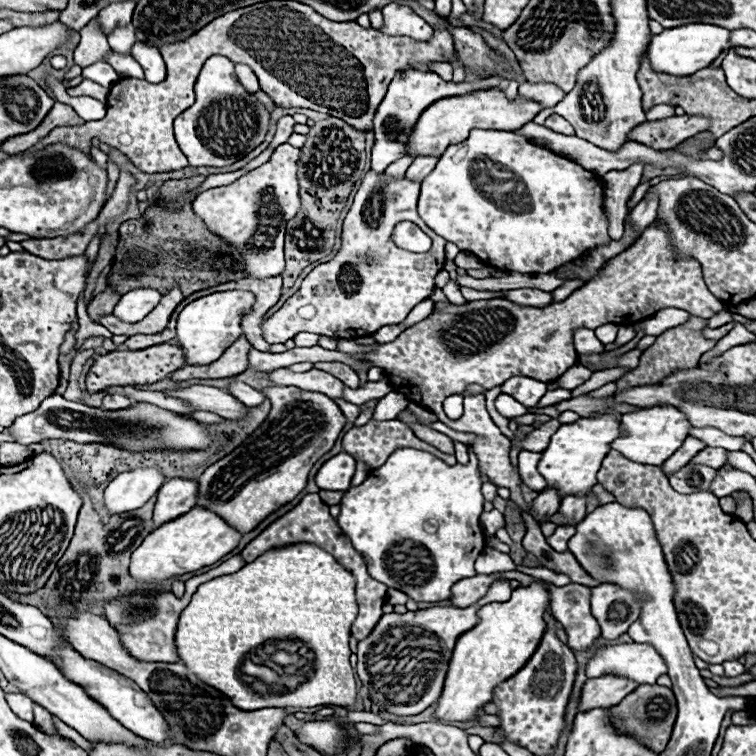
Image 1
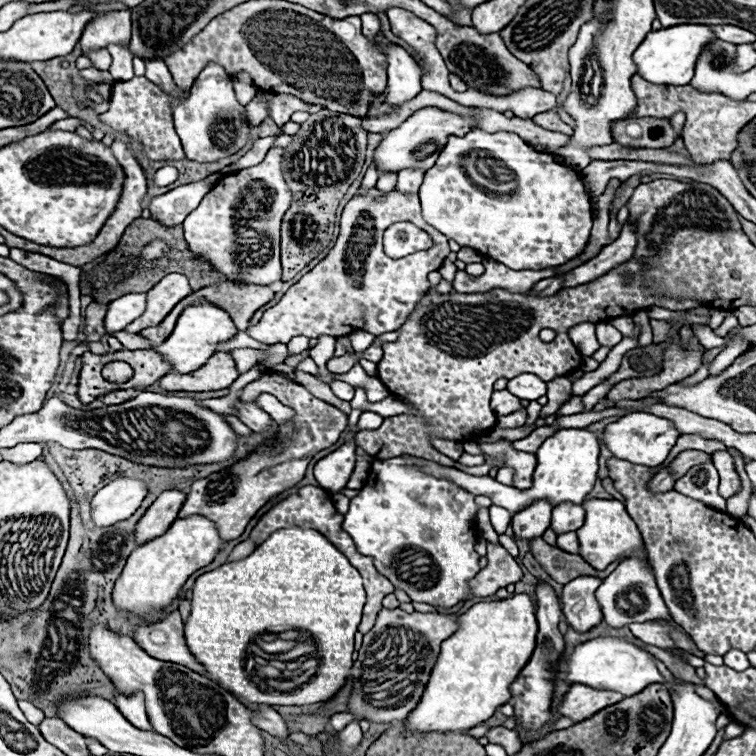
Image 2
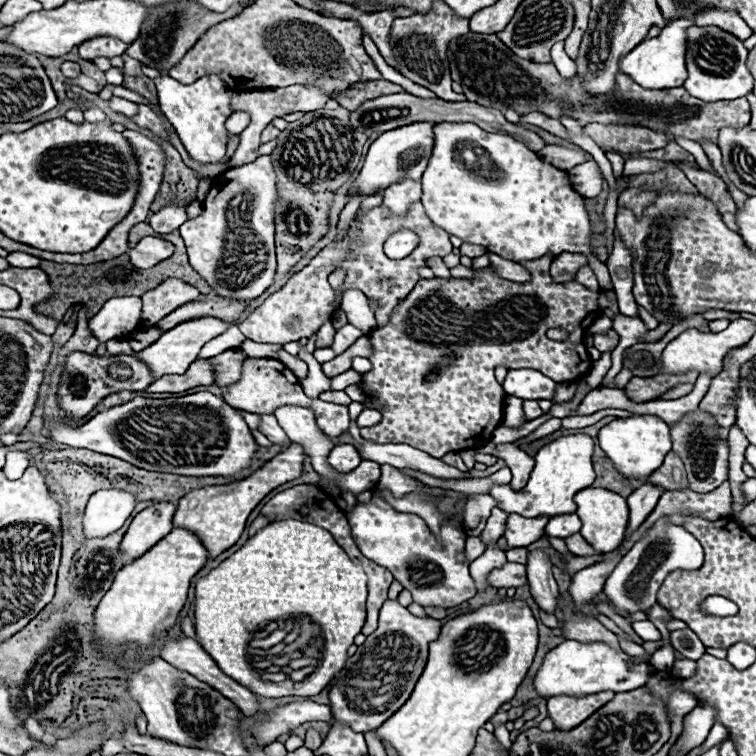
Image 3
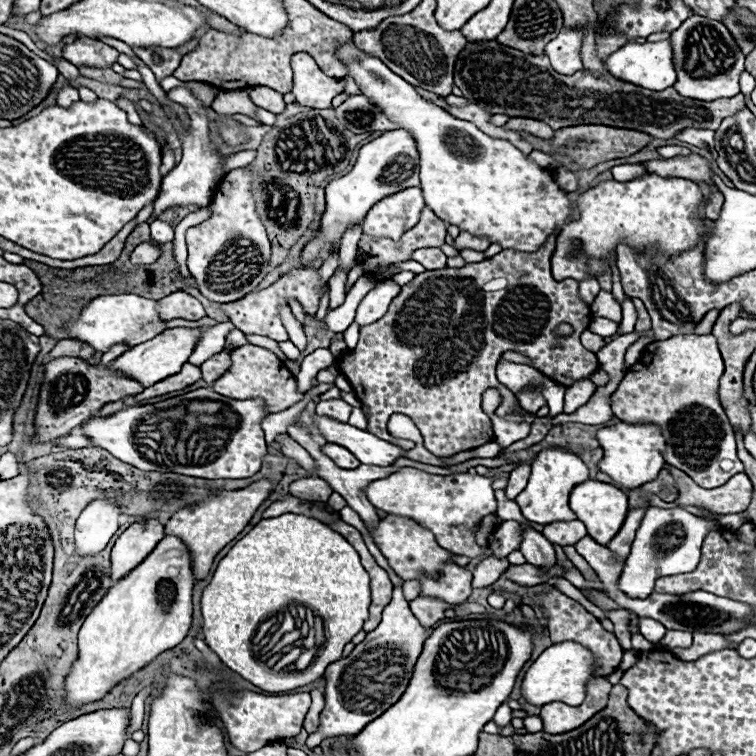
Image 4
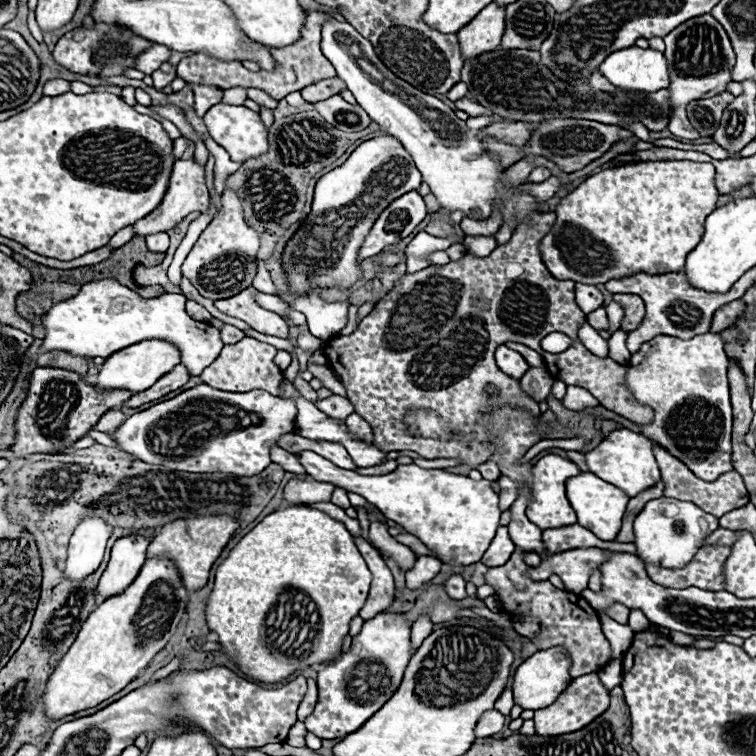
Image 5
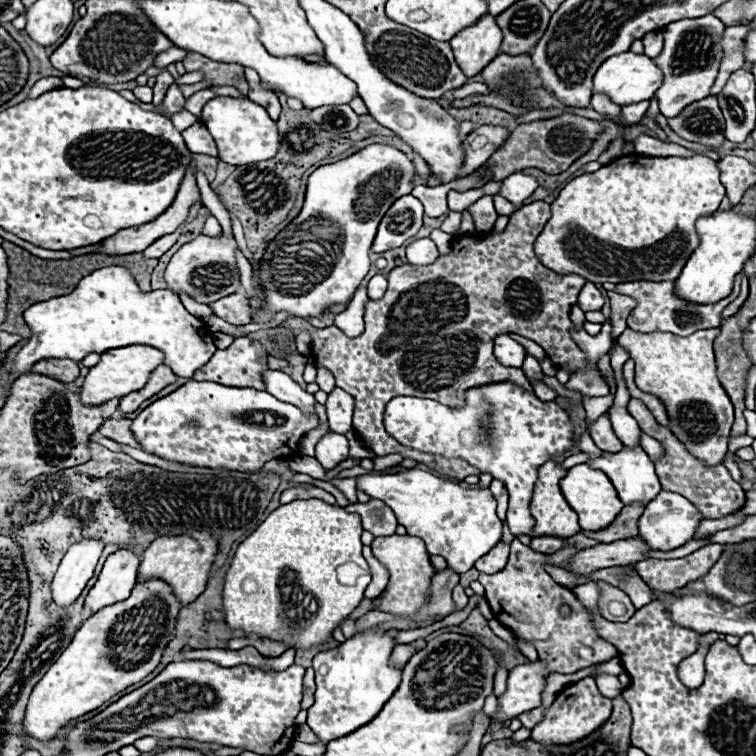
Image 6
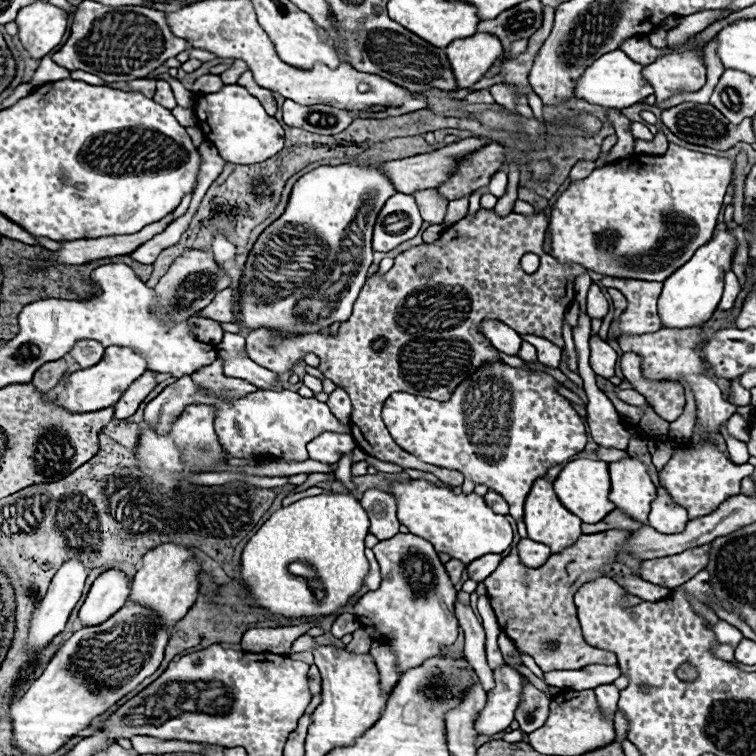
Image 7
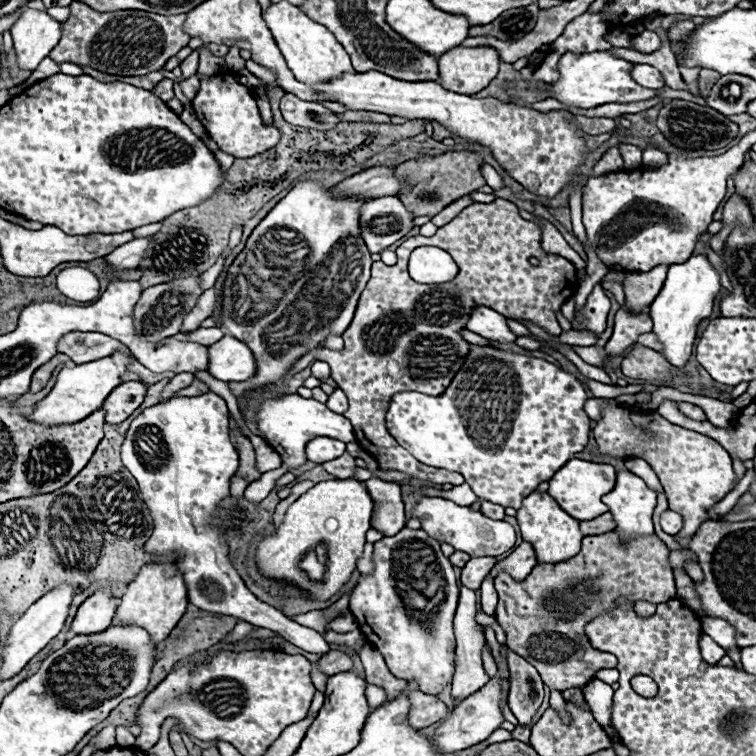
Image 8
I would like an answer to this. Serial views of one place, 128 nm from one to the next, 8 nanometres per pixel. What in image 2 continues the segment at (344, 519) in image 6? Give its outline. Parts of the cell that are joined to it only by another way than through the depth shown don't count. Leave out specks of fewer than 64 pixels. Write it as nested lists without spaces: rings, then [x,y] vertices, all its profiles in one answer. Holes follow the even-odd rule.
[[[284,528],[270,534],[248,558],[242,562],[224,564],[212,572],[202,574],[192,590],[192,610],[184,622],[184,638],[188,650],[194,654],[196,662],[204,666],[208,678],[232,692],[236,698],[244,698],[254,704],[268,706],[308,706],[316,702],[326,702],[336,696],[336,692],[346,684],[352,668],[354,652],[354,634],[362,618],[362,606],[366,602],[366,592],[362,588],[362,576],[344,554],[340,554],[322,534],[316,530],[302,528]],[[284,630],[304,630],[308,632],[320,656],[320,666],[316,676],[292,692],[262,692],[252,680],[248,680],[244,670],[246,646],[260,634],[266,632],[284,632]]]

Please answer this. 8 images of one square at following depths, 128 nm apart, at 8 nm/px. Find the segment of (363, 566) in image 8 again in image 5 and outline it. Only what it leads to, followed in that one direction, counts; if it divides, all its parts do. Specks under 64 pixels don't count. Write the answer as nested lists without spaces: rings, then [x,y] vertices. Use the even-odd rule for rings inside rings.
[[[352,536],[352,538],[372,572],[370,594],[368,594],[366,606],[360,610],[360,616],[364,620],[372,620],[376,614],[384,612],[394,602],[394,578],[390,574],[390,568],[380,558],[380,554],[364,538],[360,536]]]

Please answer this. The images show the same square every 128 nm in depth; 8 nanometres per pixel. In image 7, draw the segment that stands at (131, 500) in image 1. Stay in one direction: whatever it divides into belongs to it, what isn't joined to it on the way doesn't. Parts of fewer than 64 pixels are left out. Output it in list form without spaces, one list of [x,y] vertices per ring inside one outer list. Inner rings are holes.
[[[68,558],[60,570],[56,572],[56,576],[52,578],[52,584],[48,588],[48,594],[44,596],[44,600],[40,602],[38,610],[34,612],[32,616],[32,622],[30,622],[30,636],[28,636],[28,644],[32,646],[32,650],[38,650],[42,646],[46,646],[46,642],[50,642],[50,638],[54,638],[56,634],[60,634],[66,626],[66,620],[72,612],[72,608],[76,606],[76,602],[80,600],[82,596],[82,590],[84,590],[84,580],[88,576],[88,568],[82,560],[78,558]]]

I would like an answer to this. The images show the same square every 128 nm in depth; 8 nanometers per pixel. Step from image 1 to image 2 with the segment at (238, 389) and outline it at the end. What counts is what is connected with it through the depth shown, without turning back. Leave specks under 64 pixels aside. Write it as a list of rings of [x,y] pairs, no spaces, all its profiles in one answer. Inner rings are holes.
[[[260,394],[260,396],[256,398],[256,404],[258,404],[264,412],[268,412],[278,424],[282,424],[282,422],[286,422],[286,420],[290,420],[290,418],[294,416],[294,412],[291,408],[282,405],[277,398],[270,396],[270,394]]]

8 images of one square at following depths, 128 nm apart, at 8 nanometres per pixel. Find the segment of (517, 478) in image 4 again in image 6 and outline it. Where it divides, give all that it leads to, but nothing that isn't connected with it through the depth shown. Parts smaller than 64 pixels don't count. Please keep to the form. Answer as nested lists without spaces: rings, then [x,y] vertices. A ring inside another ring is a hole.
[[[492,480],[490,490],[492,490],[492,494],[494,494],[496,500],[498,500],[498,510],[496,510],[496,514],[498,514],[500,520],[504,520],[504,518],[506,518],[506,508],[508,508],[508,490],[504,488],[504,484],[502,484],[500,480]]]

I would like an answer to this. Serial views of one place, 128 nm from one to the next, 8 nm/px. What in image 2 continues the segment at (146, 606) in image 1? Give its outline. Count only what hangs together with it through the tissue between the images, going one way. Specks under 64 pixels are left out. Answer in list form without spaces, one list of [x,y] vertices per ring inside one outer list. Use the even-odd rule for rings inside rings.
[[[246,540],[246,542],[238,544],[238,546],[232,550],[232,554],[228,556],[228,560],[226,560],[226,562],[236,562],[236,560],[242,560],[242,558],[250,556],[250,554],[252,554],[252,550],[254,550],[254,544],[252,544],[250,540]],[[178,610],[170,612],[166,618],[158,622],[146,626],[132,626],[132,630],[134,642],[152,658],[182,664],[194,672],[204,674],[204,666],[194,660],[184,642],[184,624]]]

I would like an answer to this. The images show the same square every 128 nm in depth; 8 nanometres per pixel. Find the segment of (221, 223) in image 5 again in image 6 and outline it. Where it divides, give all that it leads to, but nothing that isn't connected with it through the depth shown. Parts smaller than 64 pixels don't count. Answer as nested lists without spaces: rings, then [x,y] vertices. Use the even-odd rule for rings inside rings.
[[[200,234],[196,240],[184,244],[170,260],[166,268],[166,282],[168,288],[174,290],[176,294],[184,290],[190,294],[196,302],[210,304],[216,302],[218,298],[224,298],[226,294],[234,294],[240,286],[240,272],[236,266],[236,250],[238,244],[234,236],[220,234],[216,238]]]

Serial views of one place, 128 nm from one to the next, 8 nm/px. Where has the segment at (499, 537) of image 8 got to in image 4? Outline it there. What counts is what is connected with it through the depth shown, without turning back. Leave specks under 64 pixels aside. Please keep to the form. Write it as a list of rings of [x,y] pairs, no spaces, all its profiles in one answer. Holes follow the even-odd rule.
[[[278,434],[276,442],[280,442],[280,446],[282,446],[282,454],[286,454],[288,458],[294,458],[302,468],[316,472],[316,466],[314,466],[314,460],[310,458],[310,454],[298,442],[294,442],[288,434]],[[402,468],[400,472],[382,478],[382,480],[374,480],[368,488],[366,488],[366,496],[368,500],[382,512],[388,514],[396,514],[396,516],[406,516],[416,520],[418,524],[422,524],[424,528],[428,528],[434,536],[436,542],[450,550],[452,554],[458,556],[470,556],[470,558],[478,558],[484,556],[488,544],[488,536],[494,530],[496,520],[496,498],[494,498],[494,490],[492,490],[492,482],[498,476],[492,478],[484,478],[484,476],[472,476],[472,474],[452,474],[452,476],[436,476],[436,474],[428,474],[416,468]]]

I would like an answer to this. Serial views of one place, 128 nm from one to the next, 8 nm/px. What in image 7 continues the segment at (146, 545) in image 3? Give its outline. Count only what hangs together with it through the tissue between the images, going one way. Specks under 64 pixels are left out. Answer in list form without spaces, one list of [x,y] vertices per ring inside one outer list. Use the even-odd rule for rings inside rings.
[[[106,570],[100,574],[82,608],[80,608],[80,620],[84,626],[94,626],[94,622],[104,622],[118,610],[118,606],[124,606],[126,598],[130,596],[130,580],[122,570]]]

